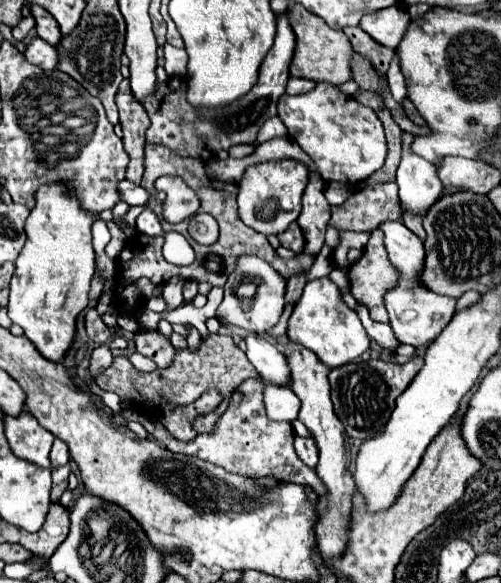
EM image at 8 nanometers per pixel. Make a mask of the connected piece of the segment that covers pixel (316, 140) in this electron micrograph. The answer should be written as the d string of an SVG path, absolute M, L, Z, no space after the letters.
M319 82L315 90L301 96L283 94L277 110L289 136L311 156L325 182L355 186L385 164L387 142L377 114L333 84Z

